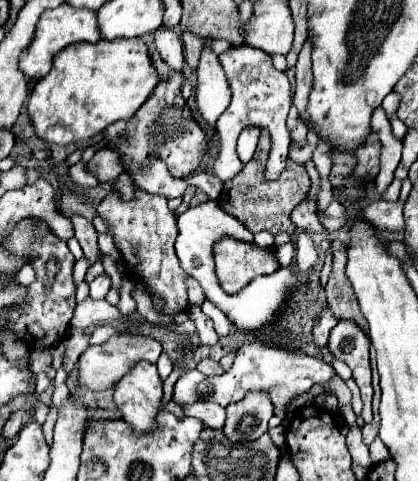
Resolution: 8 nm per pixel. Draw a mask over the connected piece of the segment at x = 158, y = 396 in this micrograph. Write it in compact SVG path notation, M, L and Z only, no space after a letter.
M138 363L114 389L114 403L122 419L136 435L150 435L158 429L158 415L164 409L162 381L156 365Z

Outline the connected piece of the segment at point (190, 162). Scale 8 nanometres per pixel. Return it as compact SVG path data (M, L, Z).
M152 53L152 63L160 75L160 85L130 121L118 121L104 131L104 139L108 139L106 147L120 155L124 171L128 173L138 173L160 159L166 163L172 177L186 177L196 171L204 159L206 133L194 121L190 109L186 109L186 101L180 95L182 83L186 81L184 73L168 67L156 53Z

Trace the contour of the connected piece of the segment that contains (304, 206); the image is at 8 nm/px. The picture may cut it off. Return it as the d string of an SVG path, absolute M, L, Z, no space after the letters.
M300 203L296 207L296 211L292 211L290 215L292 223L298 229L306 229L306 231L316 231L316 233L327 234L326 229L320 227L320 221L316 219L316 205L314 203Z

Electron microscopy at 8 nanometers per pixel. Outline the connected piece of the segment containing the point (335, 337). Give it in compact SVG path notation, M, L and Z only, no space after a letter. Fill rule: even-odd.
M340 319L338 325L330 331L328 351L334 359L344 361L352 369L352 377L360 387L364 409L362 417L366 423L372 421L372 377L370 377L370 339L364 335L364 329L350 321Z

